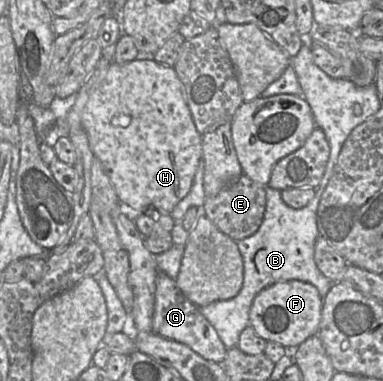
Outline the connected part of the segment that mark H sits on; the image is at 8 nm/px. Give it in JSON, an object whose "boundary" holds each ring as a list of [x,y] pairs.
{"boundary":[[[135,59],[119,65],[112,62],[105,78],[89,96],[82,114],[82,125],[87,133],[90,148],[97,158],[115,189],[120,203],[131,213],[144,213],[148,209],[164,210],[171,213],[174,207],[189,193],[194,176],[202,158],[202,135],[196,129],[190,109],[186,101],[186,90],[175,69],[158,63],[154,59]]]}

